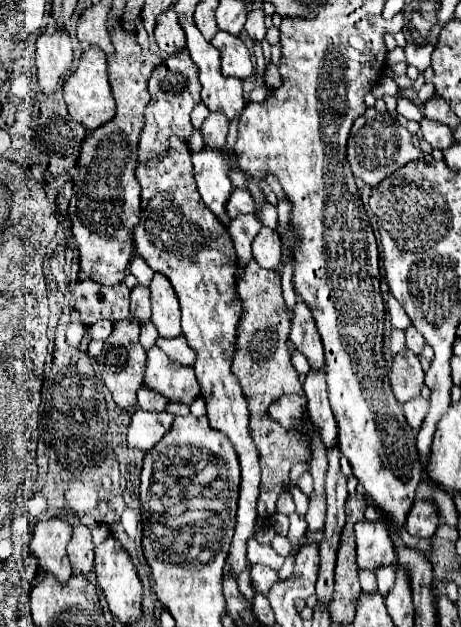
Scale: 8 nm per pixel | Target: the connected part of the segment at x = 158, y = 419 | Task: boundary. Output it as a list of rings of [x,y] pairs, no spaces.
[[[135,410],[131,416],[129,432],[127,432],[127,444],[131,448],[149,452],[173,426],[173,414],[167,412],[145,412]]]

